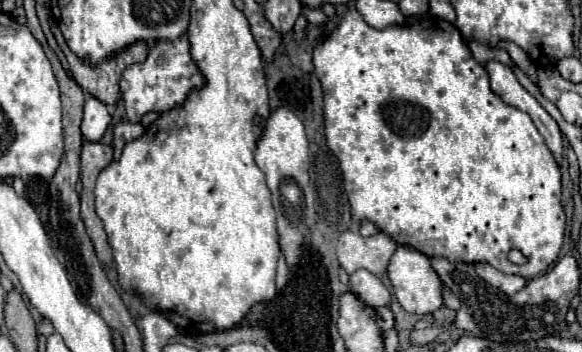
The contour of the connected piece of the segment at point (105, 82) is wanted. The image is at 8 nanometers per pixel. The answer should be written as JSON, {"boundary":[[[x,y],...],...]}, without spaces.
{"boundary":[[[51,20],[51,32],[59,44],[59,48],[63,50],[67,62],[69,62],[69,70],[73,74],[73,80],[83,88],[85,94],[91,94],[93,98],[101,100],[103,104],[111,104],[115,106],[117,100],[121,98],[121,90],[119,90],[119,80],[123,76],[123,72],[131,66],[131,64],[139,64],[147,58],[147,44],[145,42],[137,42],[133,46],[129,46],[127,50],[119,52],[117,56],[113,56],[109,62],[97,64],[97,66],[85,66],[65,44],[65,38],[61,36],[57,24]]]}

